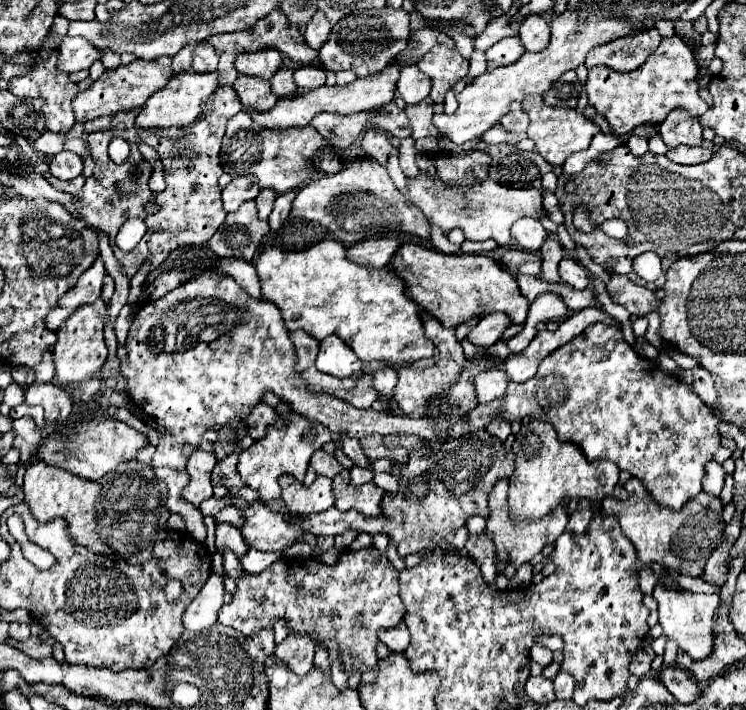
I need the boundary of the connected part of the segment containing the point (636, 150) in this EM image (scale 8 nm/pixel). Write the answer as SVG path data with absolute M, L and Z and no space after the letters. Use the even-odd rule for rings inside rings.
M630 135L630 139L626 141L626 147L630 149L630 153L634 155L644 155L648 151L648 141L644 137L638 135Z

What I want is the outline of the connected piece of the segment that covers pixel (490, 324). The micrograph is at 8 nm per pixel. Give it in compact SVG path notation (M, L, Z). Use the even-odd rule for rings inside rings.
M490 313L468 333L468 339L474 345L490 347L502 339L502 333L510 325L512 325L512 321L510 321L510 317L506 317L506 313Z

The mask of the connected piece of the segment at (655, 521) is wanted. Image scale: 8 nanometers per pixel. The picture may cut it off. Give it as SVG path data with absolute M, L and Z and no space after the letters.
M630 479L626 483L626 491L630 499L622 503L620 511L616 514L611 508L602 508L603 515L614 515L620 521L624 535L636 545L636 555L642 563L664 563L668 569L674 569L682 575L700 577L704 565L712 551L720 545L724 535L724 521L722 521L722 501L720 497L700 493L698 497L690 499L680 511L672 511L660 507L646 487L638 479Z

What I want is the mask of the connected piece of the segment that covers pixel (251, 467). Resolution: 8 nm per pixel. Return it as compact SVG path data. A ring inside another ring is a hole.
M290 409L288 417L278 417L270 427L266 437L258 439L250 449L240 453L238 471L244 483L260 493L260 501L278 499L278 477L282 473L294 475L298 481L304 479L308 461L314 451L318 451L326 441L330 441L330 431L324 429L318 421L310 421L304 415Z

